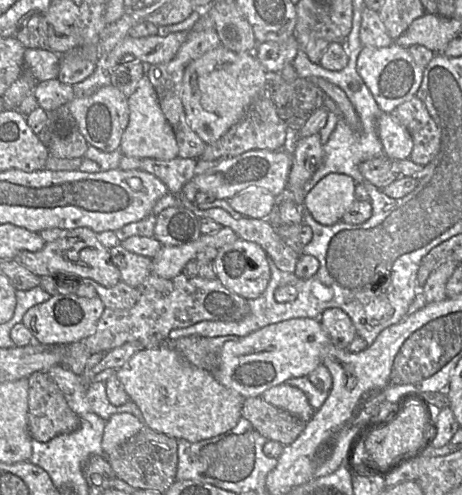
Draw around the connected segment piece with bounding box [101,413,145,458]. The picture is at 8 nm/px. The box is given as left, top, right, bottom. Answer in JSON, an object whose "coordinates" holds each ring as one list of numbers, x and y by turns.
{"coordinates":[[129,413,113,414,104,427,102,450,104,457,108,457,127,439,138,433,143,427,142,420]]}

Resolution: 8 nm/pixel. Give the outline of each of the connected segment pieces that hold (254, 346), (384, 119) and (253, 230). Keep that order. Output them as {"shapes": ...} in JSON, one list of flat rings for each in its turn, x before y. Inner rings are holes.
{"shapes":[[[294,318,265,326,244,337,226,342,219,354,216,379,226,388,235,391,242,398,261,397,262,393,288,379,308,376,323,362,323,350,330,338,318,319]],[[382,112,377,118,376,132,385,157,390,160,405,160,410,157,413,148,412,137,390,113]],[[180,196,179,199,182,201,182,205,199,219,209,218,222,227,232,229,239,238,261,246,279,270,294,273,299,255,281,240,267,219,249,217,235,219,221,208,201,210,187,198]]]}

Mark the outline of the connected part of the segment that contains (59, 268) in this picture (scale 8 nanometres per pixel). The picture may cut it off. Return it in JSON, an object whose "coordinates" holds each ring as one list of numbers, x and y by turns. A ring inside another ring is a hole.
{"coordinates":[[89,228,64,231,59,239,46,243,38,252,21,251,17,261,39,278,53,274,73,274,105,288,114,287,121,281,120,270,113,264,109,249,100,243,97,234]]}

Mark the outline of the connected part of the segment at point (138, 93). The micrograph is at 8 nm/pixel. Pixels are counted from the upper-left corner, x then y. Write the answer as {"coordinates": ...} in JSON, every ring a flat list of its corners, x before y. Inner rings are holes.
{"coordinates":[[144,74,135,92,128,97,129,122,121,137,119,151,122,155,138,159,154,158,172,160,178,157,175,133,159,105,156,91]]}

